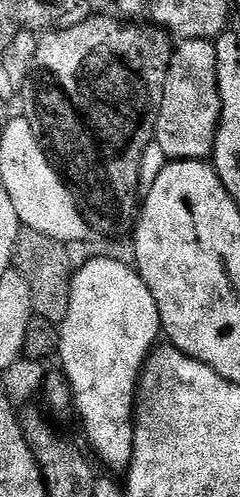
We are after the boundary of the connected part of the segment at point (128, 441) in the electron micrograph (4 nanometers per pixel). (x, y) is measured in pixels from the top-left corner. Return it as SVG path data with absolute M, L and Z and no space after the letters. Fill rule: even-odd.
M93 257L73 274L67 319L59 328L59 362L65 368L63 376L73 394L75 413L77 409L81 416L81 425L93 444L92 452L101 456L103 464L121 471L128 470L133 461L133 422L141 370L145 368L149 354L158 344L157 337L162 336L159 307L147 283L143 283L141 274L132 264L124 265L113 257Z

